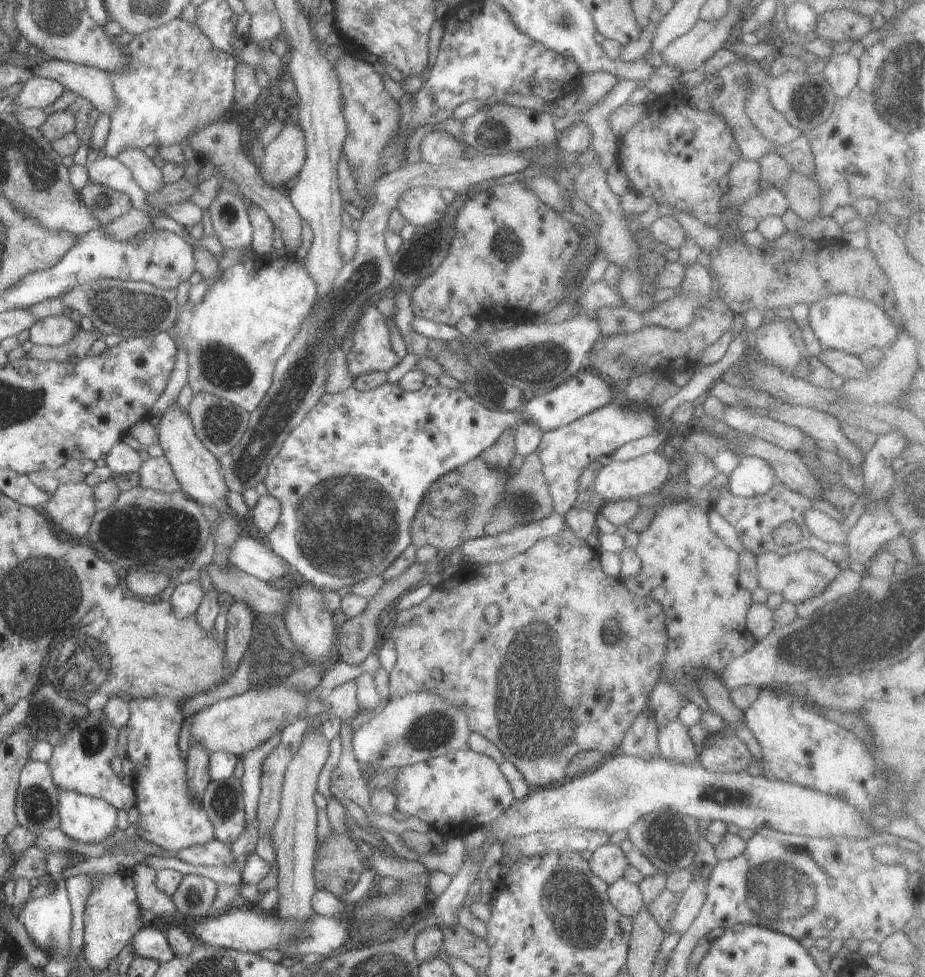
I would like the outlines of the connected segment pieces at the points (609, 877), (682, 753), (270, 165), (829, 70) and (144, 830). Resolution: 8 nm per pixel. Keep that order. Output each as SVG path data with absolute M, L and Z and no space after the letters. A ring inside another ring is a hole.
M605 843L596 848L588 859L589 870L601 878L606 885L622 878L625 868L629 865L618 844Z
M677 718L666 722L663 728L657 730L657 754L671 762L681 762L681 764L698 762L698 749L689 740L687 730L688 727L681 724Z
M291 120L283 121L281 132L263 147L263 158L258 164L258 172L261 174L261 180L269 186L289 187L289 185L297 177L300 168L305 160L305 134L298 122Z
M849 52L847 54L831 54L825 60L823 76L826 78L834 96L837 100L847 96L848 92L855 86L859 76L858 60Z
M151 696L151 698L127 698L127 706L129 706L129 720L123 727L121 732L126 738L125 754L133 764L132 789L135 796L135 808L137 808L138 816L136 819L137 831L139 838L143 838L145 842L158 846L163 850L167 850L172 854L177 852L179 848L189 848L195 844L205 844L213 839L213 826L205 814L205 810L201 808L201 801L195 802L189 798L187 794L187 784L185 784L185 772L187 772L186 760L179 755L177 747L177 735L184 718L181 714L181 704L185 704L185 700L171 700L165 696Z

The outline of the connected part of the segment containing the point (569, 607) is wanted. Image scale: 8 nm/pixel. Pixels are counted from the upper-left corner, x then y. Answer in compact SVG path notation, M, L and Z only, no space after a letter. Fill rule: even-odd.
M563 524L559 534L536 540L525 552L516 554L505 562L460 566L459 570L447 580L438 583L435 590L425 600L415 606L408 603L405 608L394 614L392 627L389 627L390 631L386 633L388 638L395 642L396 652L395 664L389 671L389 698L399 698L411 692L423 692L423 690L443 696L443 700L451 702L453 706L457 706L459 710L467 714L469 730L491 741L505 760L511 762L523 776L530 790L554 786L566 779L564 774L566 764L578 752L595 750L605 755L616 752L625 732L631 728L633 720L646 705L648 695L658 679L653 667L661 663L667 636L662 606L649 597L640 597L629 592L623 588L619 578L607 576L599 564L599 553L600 551L589 547L585 540L578 538L567 524ZM489 604L495 604L499 610L499 620L495 624L487 624L483 618L483 610ZM433 670L440 673L440 680L432 678Z

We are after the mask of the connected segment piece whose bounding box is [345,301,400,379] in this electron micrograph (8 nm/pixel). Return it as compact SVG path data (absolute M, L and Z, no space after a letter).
M368 301L363 307L363 314L357 316L351 326L354 346L345 355L347 372L353 379L367 372L386 373L400 362L391 348L389 326L383 315Z

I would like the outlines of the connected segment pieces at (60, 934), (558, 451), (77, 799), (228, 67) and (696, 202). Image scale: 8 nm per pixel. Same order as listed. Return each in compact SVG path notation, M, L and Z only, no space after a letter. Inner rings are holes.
M59 880L53 892L39 898L27 898L21 913L19 921L23 924L31 942L39 950L43 950L47 954L48 959L55 961L63 961L68 958L71 950L69 940L69 932L71 929L71 907L65 891L65 884Z
M609 402L601 408L591 410L589 414L579 416L573 422L545 431L536 446L541 465L545 464L546 483L552 498L552 510L561 515L572 510L577 498L577 479L583 469L599 456L610 456L611 452L622 444L647 435L657 435L661 430L659 424L655 426L655 418L647 410L629 410L619 408L625 406L623 402Z
M57 788L61 832L87 844L106 840L117 826L117 810L106 800Z
M173 18L161 26L134 35L125 45L127 64L123 70L113 72L111 86L115 108L109 118L109 132L105 138L105 157L116 157L127 148L147 148L178 144L189 140L201 128L219 119L221 112L230 111L233 105L233 76L237 60L227 52L211 46L209 38L201 32L197 24Z
M684 89L665 94L655 93L655 97L645 103L645 112L639 122L635 122L621 138L618 139L618 150L615 154L617 164L625 171L631 184L631 191L637 196L656 200L665 207L673 206L676 210L684 211L693 221L705 224L708 228L715 226L721 219L722 201L721 176L727 175L729 168L741 157L741 153L729 132L724 120L717 114L695 110L685 100Z

